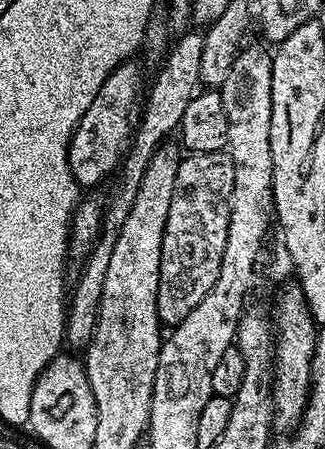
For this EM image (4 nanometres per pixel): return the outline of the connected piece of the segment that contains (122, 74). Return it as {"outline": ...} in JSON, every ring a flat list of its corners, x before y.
{"outline":[[126,61,119,64,107,77,107,81,103,81,99,93,95,93,95,101,91,101,91,105,87,105,87,113,83,113,83,117,77,122,77,128,73,130,73,136,69,142,69,168,78,188,97,187,112,171,114,174,122,162,134,131,137,130,146,95,147,75,145,79,137,61]]}

